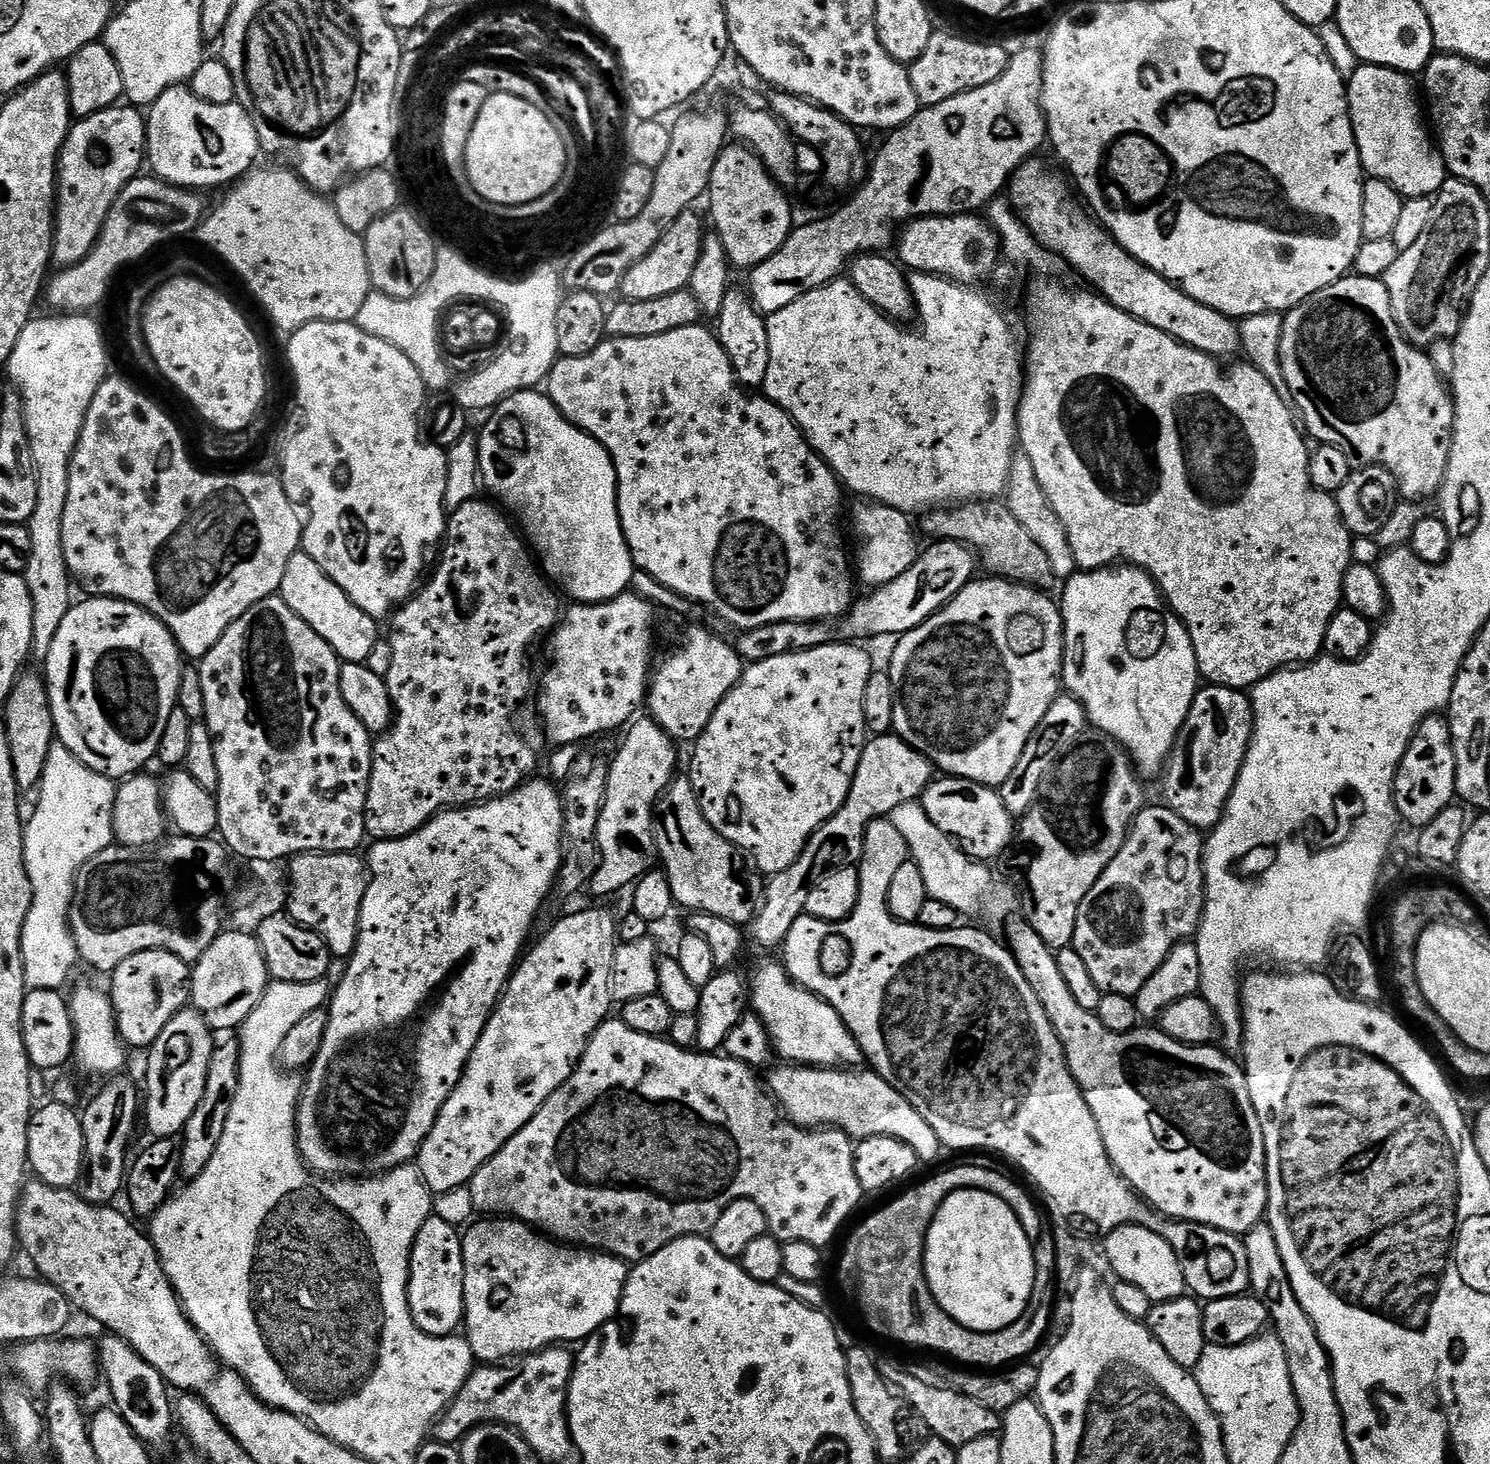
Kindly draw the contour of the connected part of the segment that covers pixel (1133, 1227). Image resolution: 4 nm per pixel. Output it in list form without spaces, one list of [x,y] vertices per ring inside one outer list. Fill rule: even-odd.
[[[1127,1224],[1103,1237],[1104,1252],[1108,1255],[1108,1264],[1116,1271],[1117,1281],[1125,1280],[1130,1286],[1139,1286],[1154,1302],[1177,1300],[1185,1295],[1184,1275],[1178,1262],[1178,1254],[1154,1230],[1143,1228],[1140,1224]]]

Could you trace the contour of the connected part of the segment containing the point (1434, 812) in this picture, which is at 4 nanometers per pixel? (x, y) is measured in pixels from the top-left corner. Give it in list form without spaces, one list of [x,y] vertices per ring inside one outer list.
[[[1443,715],[1427,716],[1418,726],[1396,771],[1392,793],[1401,821],[1405,825],[1413,824],[1413,829],[1416,830],[1434,822],[1434,818],[1438,818],[1438,814],[1442,814],[1442,810],[1446,810],[1457,799],[1452,735],[1448,729],[1448,721]]]

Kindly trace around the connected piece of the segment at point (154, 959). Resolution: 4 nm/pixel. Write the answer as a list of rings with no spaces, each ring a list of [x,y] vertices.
[[[162,948],[146,950],[126,958],[110,974],[110,999],[116,1011],[116,1031],[129,1049],[147,1050],[166,1030],[166,1022],[186,1007],[190,1000],[190,964]]]

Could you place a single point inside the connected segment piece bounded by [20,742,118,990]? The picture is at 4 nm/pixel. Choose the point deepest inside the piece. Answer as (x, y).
(72, 822)

